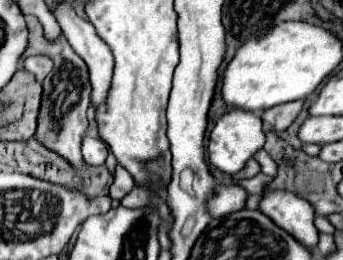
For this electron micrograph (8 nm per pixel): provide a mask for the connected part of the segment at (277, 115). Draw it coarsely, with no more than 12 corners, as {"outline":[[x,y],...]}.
{"outline":[[303,101],[275,105],[263,121],[275,131],[285,131],[297,119]]}

